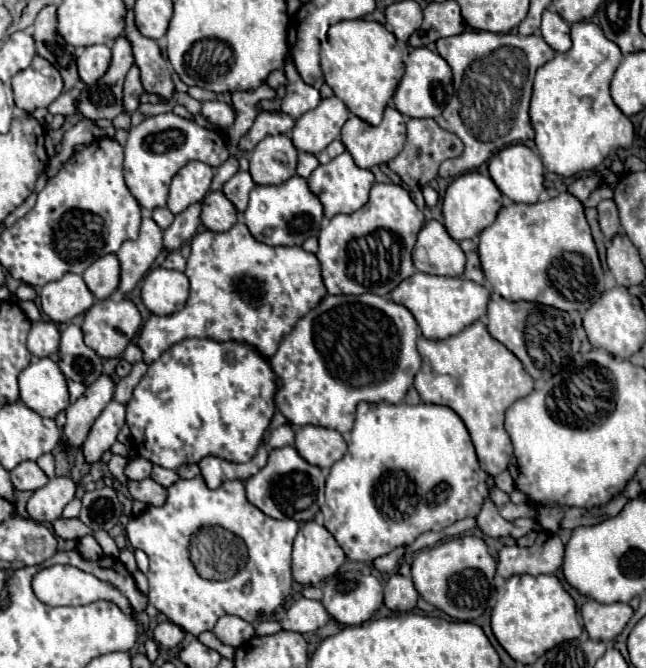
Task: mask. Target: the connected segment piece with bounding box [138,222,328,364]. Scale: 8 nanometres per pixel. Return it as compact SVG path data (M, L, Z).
M238 222L228 232L212 232L204 230L194 236L192 240L192 254L188 258L188 266L184 272L190 280L190 298L186 306L170 316L150 316L144 324L138 346L144 354L144 362L152 364L156 362L162 352L166 352L170 346L186 340L186 338L208 338L216 342L242 342L258 350L258 354L266 360L274 356L278 350L278 344L286 332L292 330L292 326L310 312L310 308L318 306L320 298L324 298L326 286L322 284L320 274L320 262L314 254L306 252L302 246L266 246L248 232L244 222Z

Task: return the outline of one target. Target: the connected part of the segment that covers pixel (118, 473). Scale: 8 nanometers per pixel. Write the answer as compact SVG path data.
M112 456L110 462L108 462L110 474L112 474L116 480L120 480L120 484L124 484L124 486L126 486L126 480L128 480L126 474L124 474L126 464L128 464L128 458L124 458L124 456Z

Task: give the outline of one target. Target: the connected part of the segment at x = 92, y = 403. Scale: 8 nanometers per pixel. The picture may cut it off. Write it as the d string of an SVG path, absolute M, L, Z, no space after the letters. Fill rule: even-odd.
M102 374L92 386L86 388L86 392L74 402L70 404L70 408L66 410L66 426L62 430L64 438L68 444L72 444L74 448L80 446L94 420L100 416L100 412L108 406L108 402L114 398L114 380L108 374Z

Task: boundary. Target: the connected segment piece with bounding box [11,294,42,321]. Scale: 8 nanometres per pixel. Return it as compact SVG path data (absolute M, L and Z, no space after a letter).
M14 294L11 295L11 300L16 302L20 308L25 311L25 314L30 321L39 321L42 319L40 312L33 301L19 302L16 300Z

